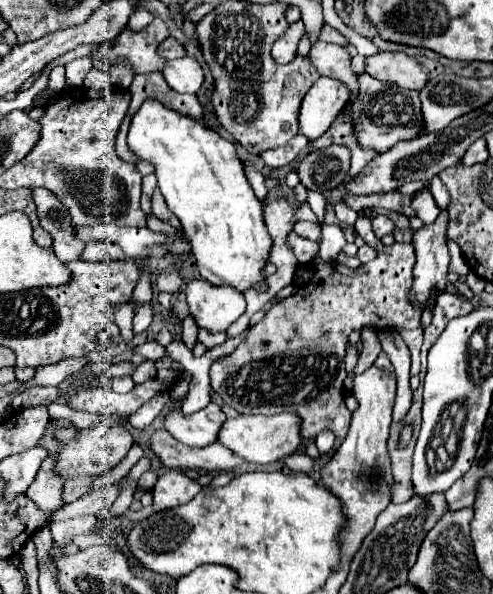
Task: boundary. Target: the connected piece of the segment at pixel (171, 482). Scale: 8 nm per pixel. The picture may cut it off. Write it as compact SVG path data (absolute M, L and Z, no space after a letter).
M169 470L163 476L159 476L157 484L153 486L153 506L143 507L140 511L133 512L128 509L124 514L118 516L120 520L128 519L139 522L148 519L159 510L177 508L181 504L187 504L201 486L185 476L181 470Z

